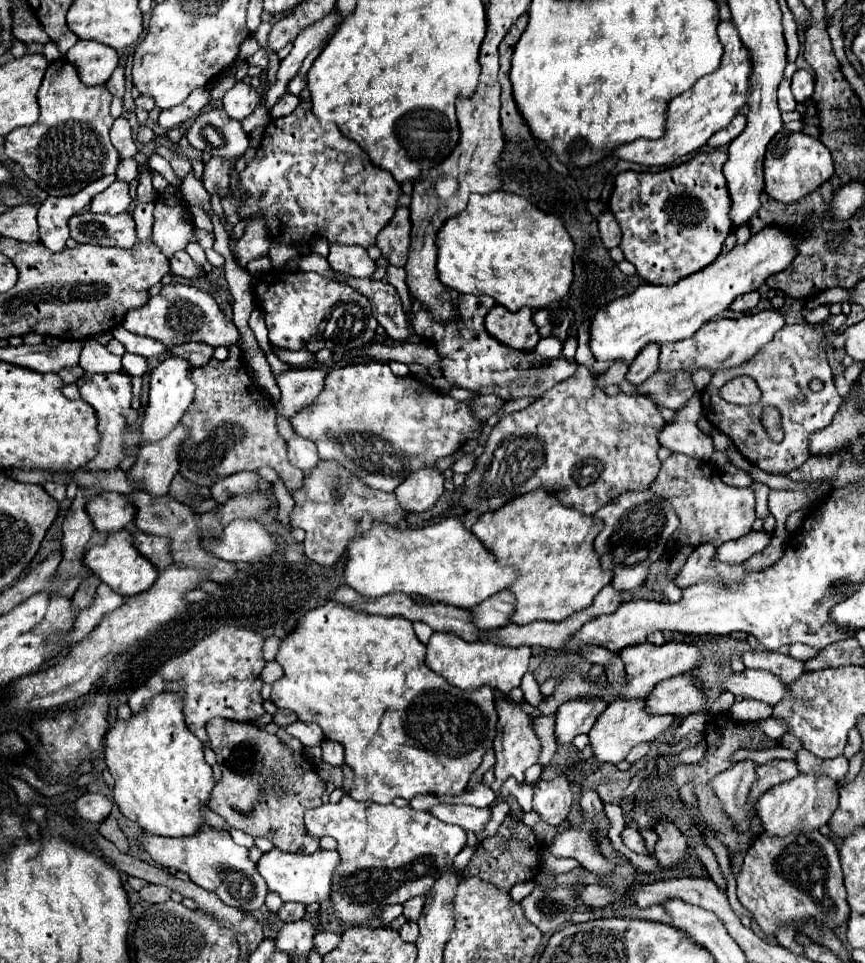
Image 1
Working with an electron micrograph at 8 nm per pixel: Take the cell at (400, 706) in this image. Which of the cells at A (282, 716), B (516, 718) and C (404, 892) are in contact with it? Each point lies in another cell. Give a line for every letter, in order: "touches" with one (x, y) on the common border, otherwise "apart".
A: touches (291, 710)
B: touches (497, 718)
C: touches (367, 800)

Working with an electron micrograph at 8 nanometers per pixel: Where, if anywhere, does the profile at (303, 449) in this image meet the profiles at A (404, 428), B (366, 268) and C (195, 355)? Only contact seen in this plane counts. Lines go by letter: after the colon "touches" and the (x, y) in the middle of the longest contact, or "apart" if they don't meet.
A: touches (313, 442)
B: apart
C: apart

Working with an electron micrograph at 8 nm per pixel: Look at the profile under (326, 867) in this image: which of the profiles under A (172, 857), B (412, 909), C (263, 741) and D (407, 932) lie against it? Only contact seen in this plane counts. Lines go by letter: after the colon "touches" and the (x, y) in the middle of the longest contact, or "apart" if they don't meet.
A: touches (262, 877)
B: apart
C: touches (296, 852)
D: apart

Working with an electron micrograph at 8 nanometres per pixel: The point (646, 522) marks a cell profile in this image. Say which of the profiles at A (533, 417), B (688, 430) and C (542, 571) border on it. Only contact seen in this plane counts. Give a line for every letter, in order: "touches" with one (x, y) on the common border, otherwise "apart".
A: touches (617, 496)
B: apart
C: touches (597, 553)

